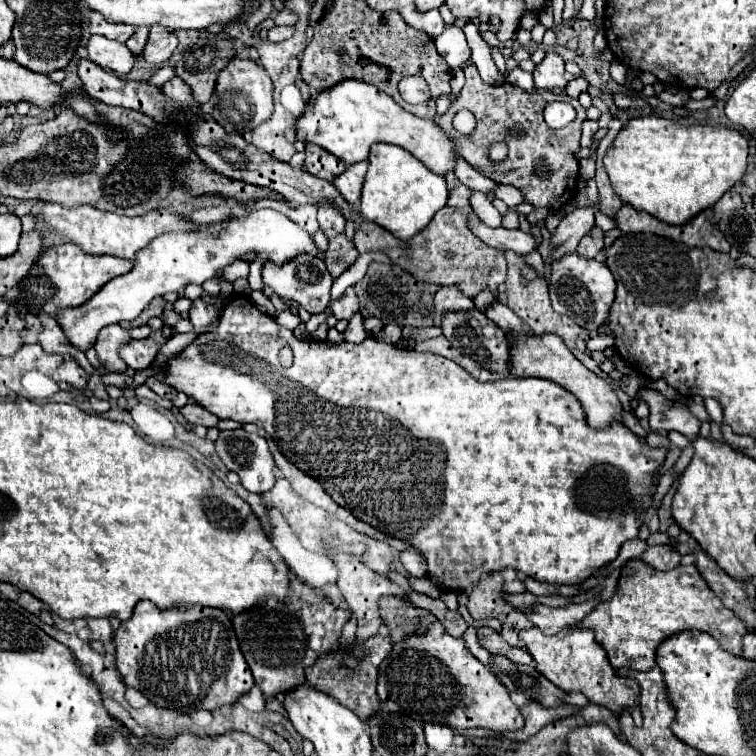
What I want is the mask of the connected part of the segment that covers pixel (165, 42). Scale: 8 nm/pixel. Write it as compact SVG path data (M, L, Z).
M155 25L155 27L151 27L143 59L149 61L151 65L159 65L159 63L167 61L173 55L177 45L179 45L179 41L177 41L177 37L171 29Z

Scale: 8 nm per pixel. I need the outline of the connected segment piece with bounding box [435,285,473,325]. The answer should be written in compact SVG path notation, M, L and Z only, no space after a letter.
M443 285L435 293L435 325L441 323L441 313L445 311L469 311L473 309L473 301L461 293L457 285Z

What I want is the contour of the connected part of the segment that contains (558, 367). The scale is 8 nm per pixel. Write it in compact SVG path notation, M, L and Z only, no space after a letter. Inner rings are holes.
M523 335L523 337L509 337L509 367L511 367L511 375L513 377L541 377L541 379L551 379L555 383L559 383L561 387L569 389L571 393L575 393L575 397L581 401L585 415L587 415L587 423L595 429L601 427L609 427L611 421L621 421L621 403L615 395L615 391L609 387L607 381L603 381L601 377L597 377L593 371L589 371L581 361L577 361L577 357L573 357L573 353L569 353L567 345L561 341L561 337L557 335Z

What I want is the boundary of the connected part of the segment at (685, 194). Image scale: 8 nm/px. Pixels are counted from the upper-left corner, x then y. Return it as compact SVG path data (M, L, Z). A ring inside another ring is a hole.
M657 115L631 119L605 153L605 169L623 203L647 211L669 225L681 225L715 205L747 167L747 139L725 127L681 127Z

